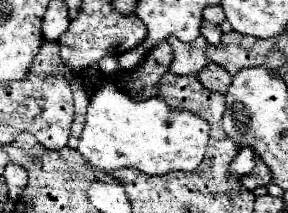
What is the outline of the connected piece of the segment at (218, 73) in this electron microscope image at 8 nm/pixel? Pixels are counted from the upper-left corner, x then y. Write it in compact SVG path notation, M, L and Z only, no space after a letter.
M208 62L208 64L202 68L202 72L198 74L198 80L200 80L206 88L224 94L224 92L228 90L228 84L230 84L232 76L230 76L224 68L220 68L218 64L210 64L210 62Z

